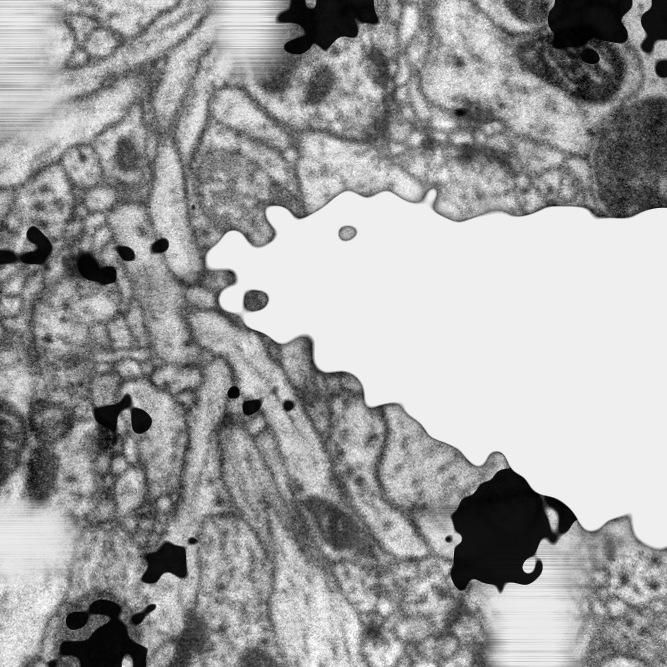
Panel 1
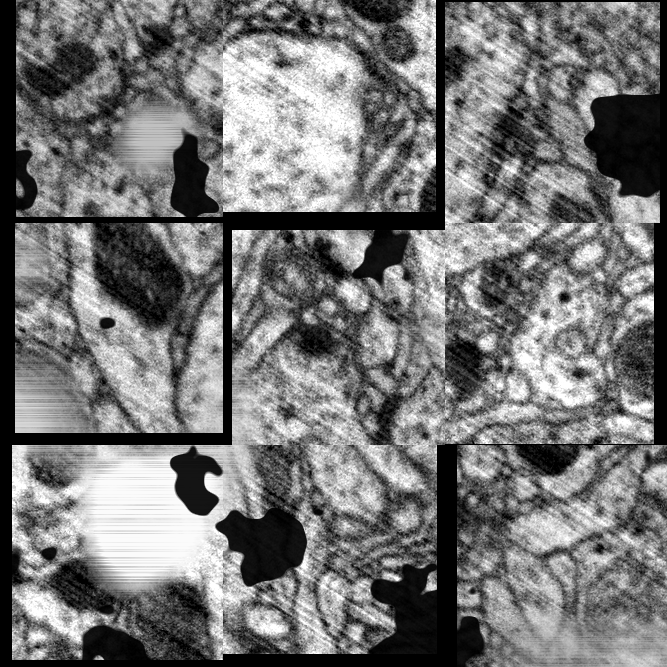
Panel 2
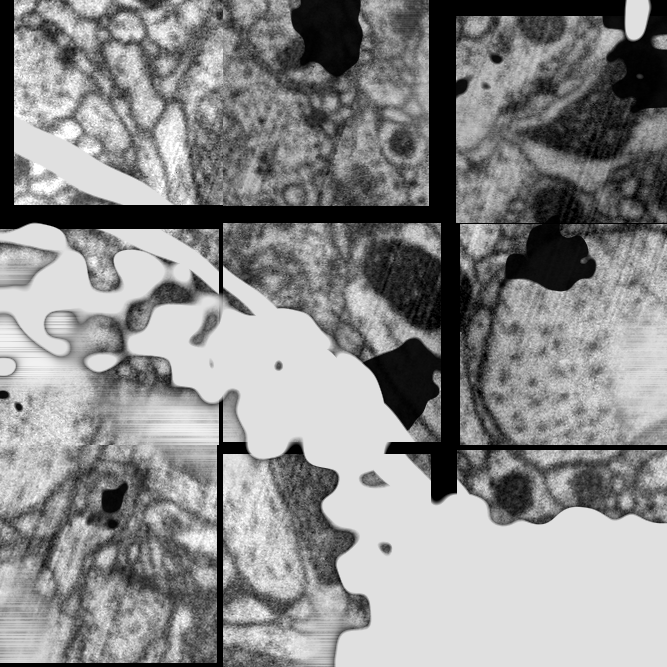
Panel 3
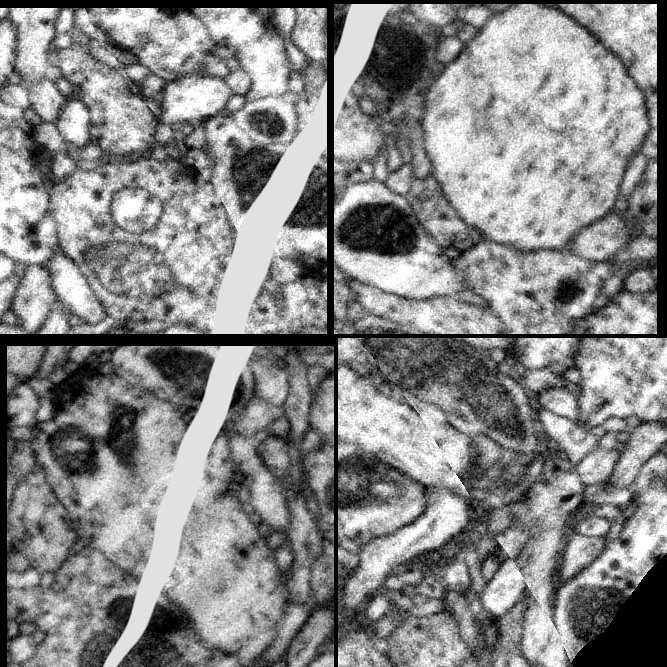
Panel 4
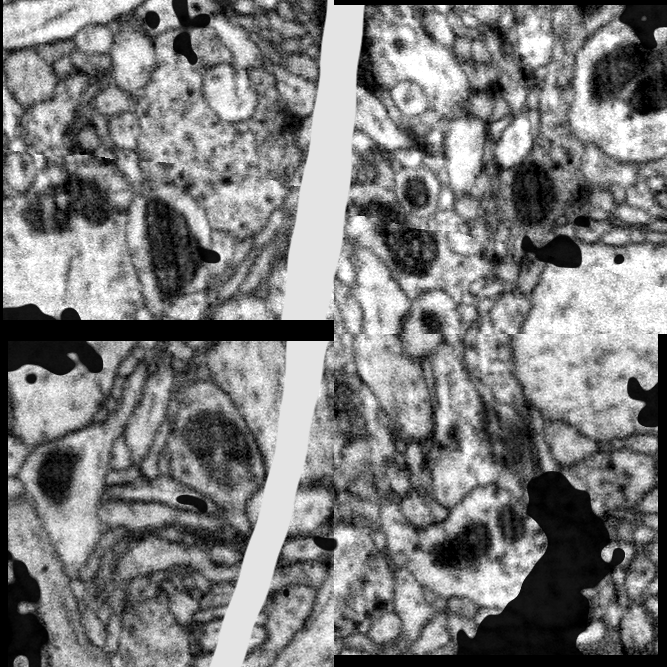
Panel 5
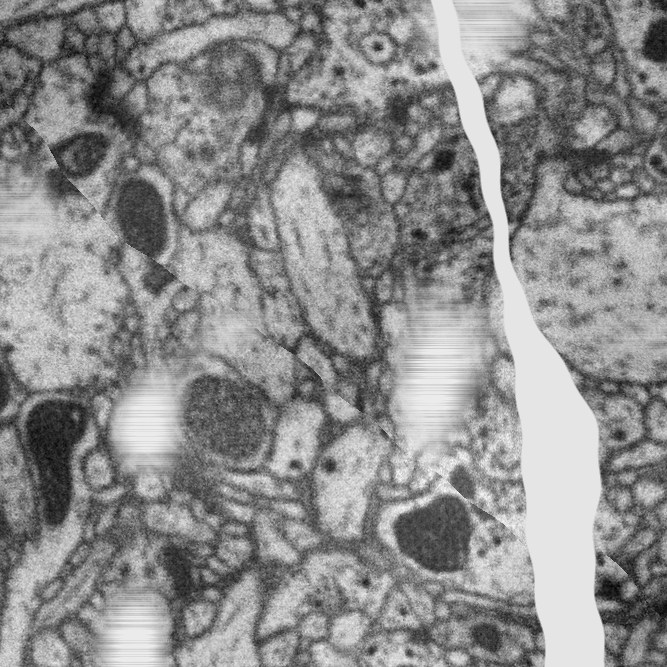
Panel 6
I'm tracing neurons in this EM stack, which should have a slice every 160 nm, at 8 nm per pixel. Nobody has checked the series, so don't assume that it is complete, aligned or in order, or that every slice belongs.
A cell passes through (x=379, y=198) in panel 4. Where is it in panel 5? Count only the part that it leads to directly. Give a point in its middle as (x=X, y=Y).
(x=431, y=329)

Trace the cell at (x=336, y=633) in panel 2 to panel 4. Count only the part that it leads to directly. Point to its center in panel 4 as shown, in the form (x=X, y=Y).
(x=561, y=401)

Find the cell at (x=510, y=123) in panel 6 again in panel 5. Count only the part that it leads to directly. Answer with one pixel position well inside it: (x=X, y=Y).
(x=514, y=145)

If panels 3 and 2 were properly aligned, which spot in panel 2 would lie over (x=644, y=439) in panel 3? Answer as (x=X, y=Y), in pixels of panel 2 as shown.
(x=549, y=238)

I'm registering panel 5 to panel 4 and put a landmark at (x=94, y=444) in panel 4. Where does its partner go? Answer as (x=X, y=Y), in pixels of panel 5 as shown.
(x=56, y=234)

